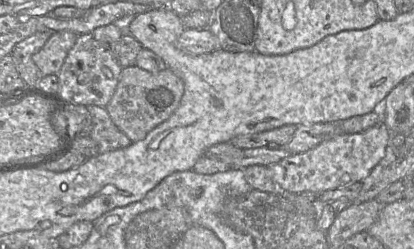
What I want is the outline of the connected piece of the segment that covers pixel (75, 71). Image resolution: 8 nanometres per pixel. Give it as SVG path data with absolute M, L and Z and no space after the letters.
M114 23L97 27L93 31L77 34L59 72L58 94L69 104L105 107L112 98L123 67L115 58L115 45L122 32Z

